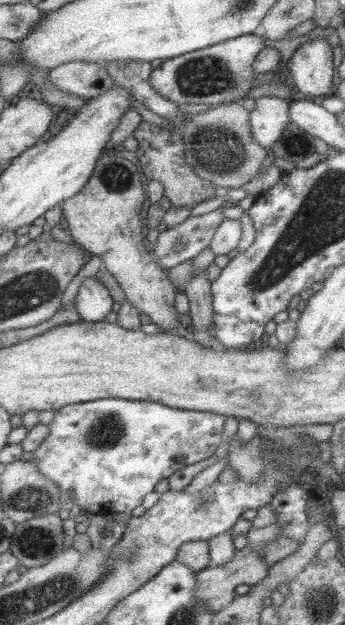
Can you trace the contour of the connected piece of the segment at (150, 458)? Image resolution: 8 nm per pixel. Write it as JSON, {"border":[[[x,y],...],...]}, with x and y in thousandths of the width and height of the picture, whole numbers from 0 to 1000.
{"border":[[[293,637],[261,643],[191,648],[174,656],[159,658],[159,666],[145,678],[145,696],[139,696],[128,710],[96,723],[96,738],[110,742],[110,749],[122,752],[122,758],[133,758],[133,765],[168,771],[168,778],[180,781],[180,814],[165,819],[180,832],[209,829],[214,806],[226,806],[238,814],[272,822],[301,824],[328,819],[359,819],[362,822],[383,824],[388,813],[406,810],[414,794],[429,790],[429,787],[441,787],[441,781],[446,781],[446,774],[458,768],[470,768],[470,765],[484,766],[487,762],[499,762],[513,752],[533,750],[536,746],[562,744],[591,733],[617,730],[626,715],[638,710],[638,701],[643,701],[643,680],[649,678],[649,672],[652,667],[638,662],[620,662],[609,656],[507,654],[504,651],[435,640],[391,642],[388,638],[359,637]]]}

